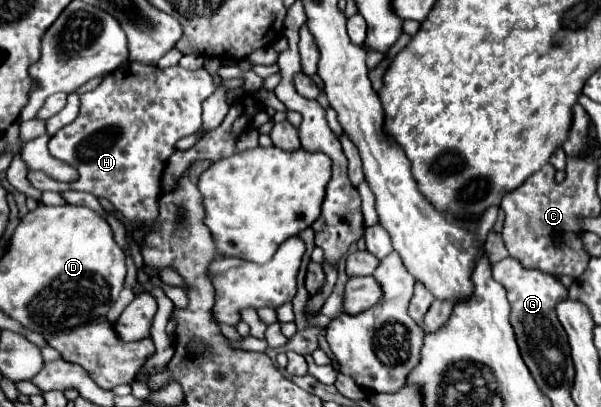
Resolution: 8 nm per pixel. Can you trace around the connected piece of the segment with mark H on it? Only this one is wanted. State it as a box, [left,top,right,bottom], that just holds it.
[29,61,215,245]

